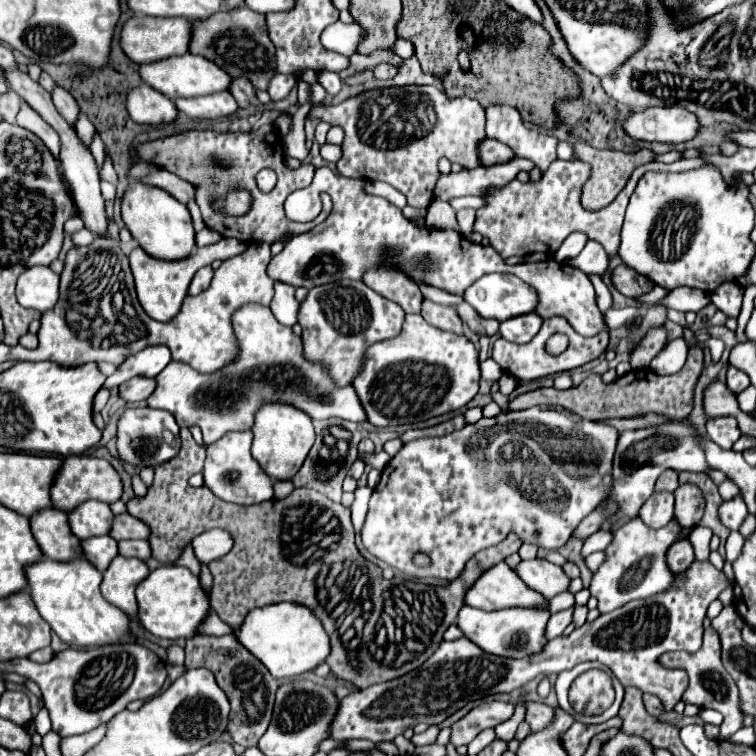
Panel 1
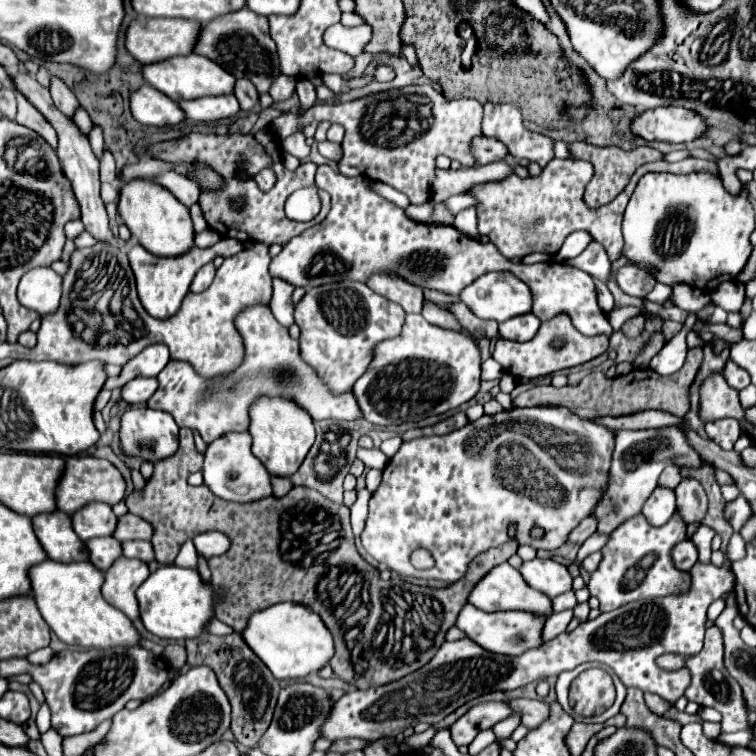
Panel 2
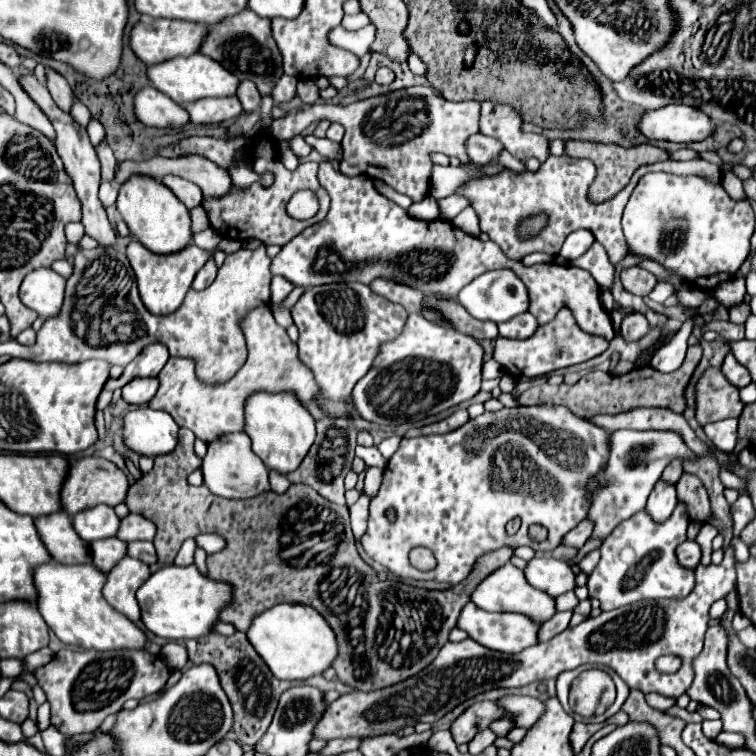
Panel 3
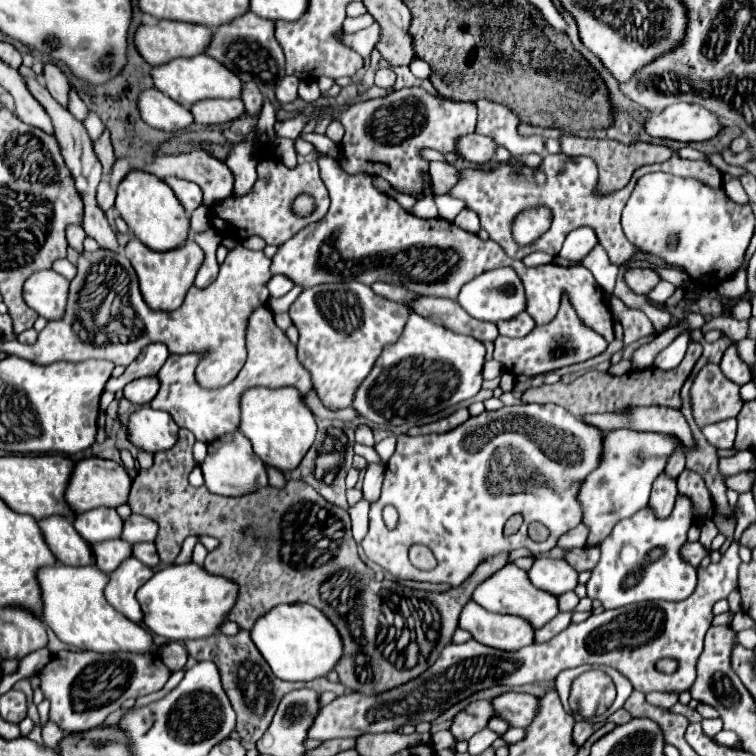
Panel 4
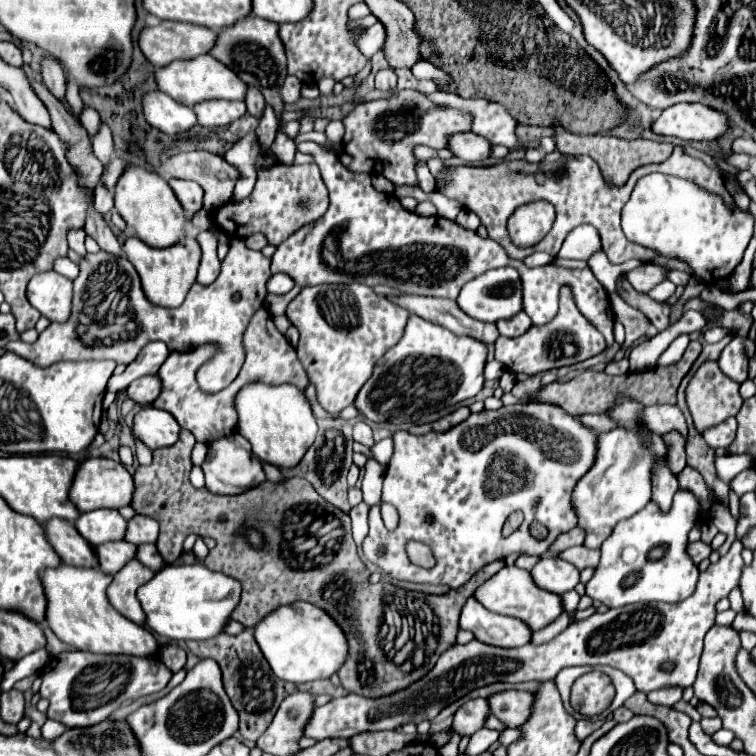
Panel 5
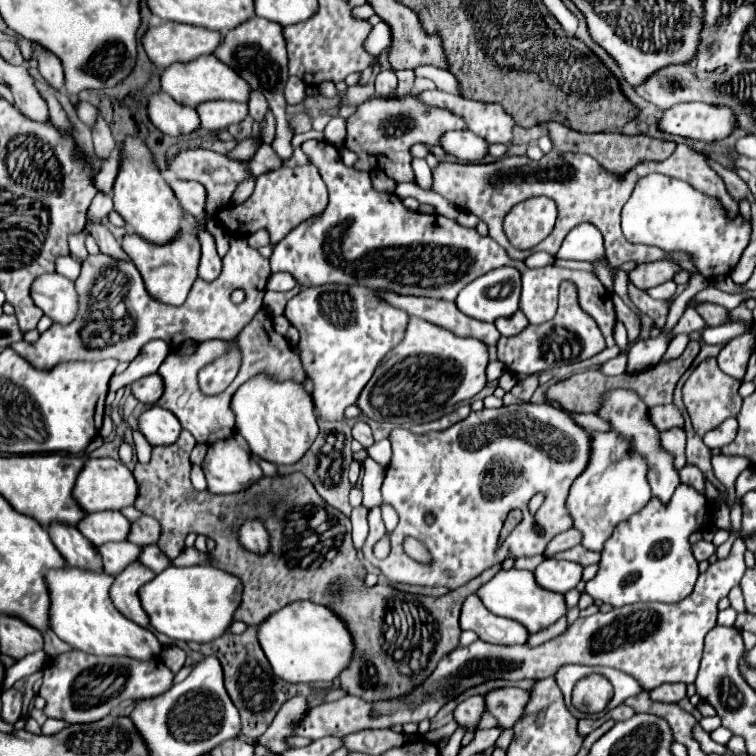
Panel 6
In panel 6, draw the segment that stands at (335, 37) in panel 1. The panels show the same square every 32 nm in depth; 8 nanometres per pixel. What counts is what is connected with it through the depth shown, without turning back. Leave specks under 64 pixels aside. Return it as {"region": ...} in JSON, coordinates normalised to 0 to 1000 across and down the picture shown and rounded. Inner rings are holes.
{"region":[[[500,29],[500,32],[489,40],[487,50],[481,53],[481,63],[484,63],[487,69],[492,69],[492,71],[503,71],[505,66],[511,66],[511,61],[513,61],[513,50],[516,50],[513,32]]]}

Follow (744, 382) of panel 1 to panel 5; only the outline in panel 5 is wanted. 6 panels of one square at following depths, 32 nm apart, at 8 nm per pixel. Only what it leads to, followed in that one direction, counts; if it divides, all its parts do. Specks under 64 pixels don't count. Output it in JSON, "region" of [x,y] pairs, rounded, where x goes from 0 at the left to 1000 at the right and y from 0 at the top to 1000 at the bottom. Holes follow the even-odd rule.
{"region":[[[968,447],[968,452],[958,460],[958,466],[950,476],[952,489],[976,508],[989,503],[989,476],[987,476],[984,463],[981,463],[984,450],[987,447]]]}

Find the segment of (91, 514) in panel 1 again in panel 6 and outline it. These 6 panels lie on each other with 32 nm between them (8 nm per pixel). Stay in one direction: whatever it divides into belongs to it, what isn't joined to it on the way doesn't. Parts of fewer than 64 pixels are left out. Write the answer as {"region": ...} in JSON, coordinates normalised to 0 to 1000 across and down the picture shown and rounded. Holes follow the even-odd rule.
{"region":[[[138,675],[138,677],[122,677],[114,680],[101,698],[124,720],[140,720],[140,717],[161,717],[169,709],[172,690],[153,675]]]}

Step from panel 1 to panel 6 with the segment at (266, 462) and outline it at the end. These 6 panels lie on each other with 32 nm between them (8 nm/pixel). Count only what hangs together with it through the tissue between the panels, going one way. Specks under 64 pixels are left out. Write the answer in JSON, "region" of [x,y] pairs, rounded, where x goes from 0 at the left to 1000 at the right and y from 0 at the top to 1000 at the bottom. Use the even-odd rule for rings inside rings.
{"region":[[[336,497],[315,513],[307,526],[312,569],[320,574],[333,598],[362,614],[392,614],[421,577],[415,534],[399,508],[386,503],[365,505],[352,497]]]}

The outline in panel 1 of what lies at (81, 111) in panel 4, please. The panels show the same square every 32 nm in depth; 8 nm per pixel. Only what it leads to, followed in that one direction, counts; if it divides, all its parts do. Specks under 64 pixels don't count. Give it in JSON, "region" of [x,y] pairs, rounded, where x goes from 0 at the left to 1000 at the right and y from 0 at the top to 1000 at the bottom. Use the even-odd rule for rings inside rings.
{"region":[[[106,151],[106,153],[103,153],[101,172],[103,172],[103,183],[108,183],[108,190],[114,190],[114,193],[119,196],[119,190],[122,190],[122,183],[124,183],[124,175],[127,175],[127,169],[122,167],[122,161],[119,161],[119,159],[116,159],[111,151]]]}

